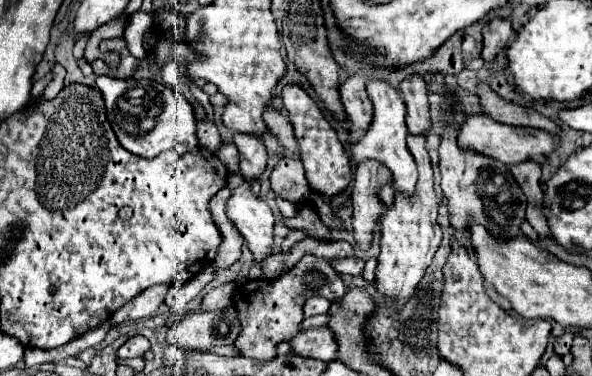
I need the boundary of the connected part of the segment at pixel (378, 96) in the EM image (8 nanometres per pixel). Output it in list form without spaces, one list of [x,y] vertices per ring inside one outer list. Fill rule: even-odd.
[[[369,79],[367,81],[367,93],[369,99],[373,103],[373,121],[369,125],[369,129],[363,133],[361,141],[357,145],[353,145],[349,151],[349,159],[351,164],[365,161],[365,159],[377,159],[383,165],[389,167],[391,177],[393,177],[393,187],[397,191],[405,191],[405,193],[413,193],[415,189],[415,181],[417,181],[417,169],[415,169],[415,161],[405,145],[405,137],[407,137],[407,125],[405,125],[405,103],[399,95],[397,89],[393,89],[389,83],[385,83],[383,79]]]

